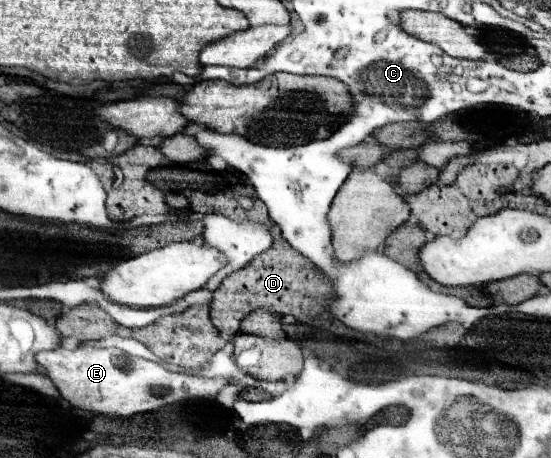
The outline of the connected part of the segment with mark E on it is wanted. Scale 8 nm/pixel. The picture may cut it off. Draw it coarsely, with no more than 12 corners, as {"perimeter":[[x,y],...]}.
{"perimeter":[[120,349],[36,353],[74,409],[130,417],[216,397],[226,379]]}

